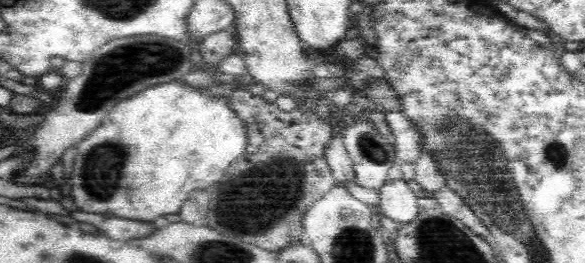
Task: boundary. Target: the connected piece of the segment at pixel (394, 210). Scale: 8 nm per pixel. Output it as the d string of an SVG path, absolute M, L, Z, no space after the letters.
M401 176L391 177L380 190L381 200L378 209L382 215L401 224L408 224L421 212L417 194Z

